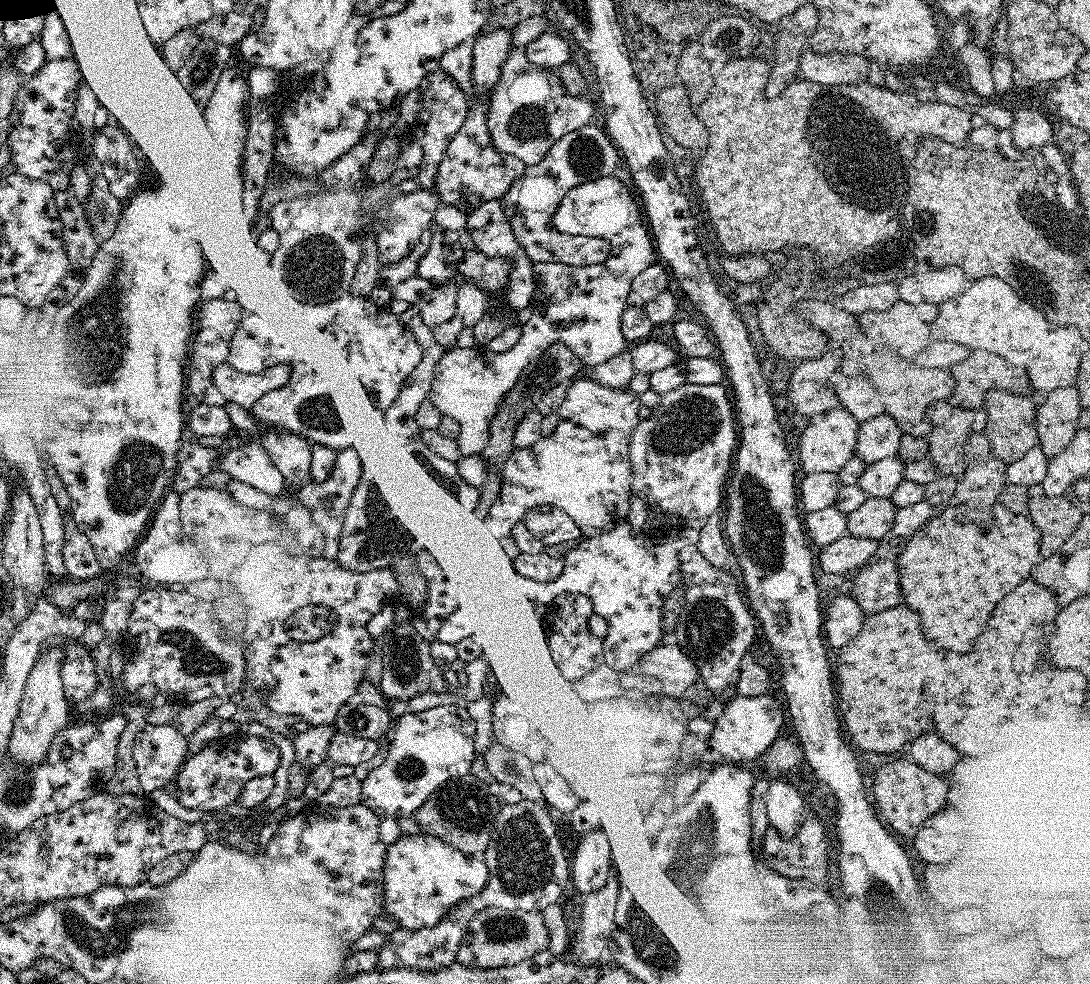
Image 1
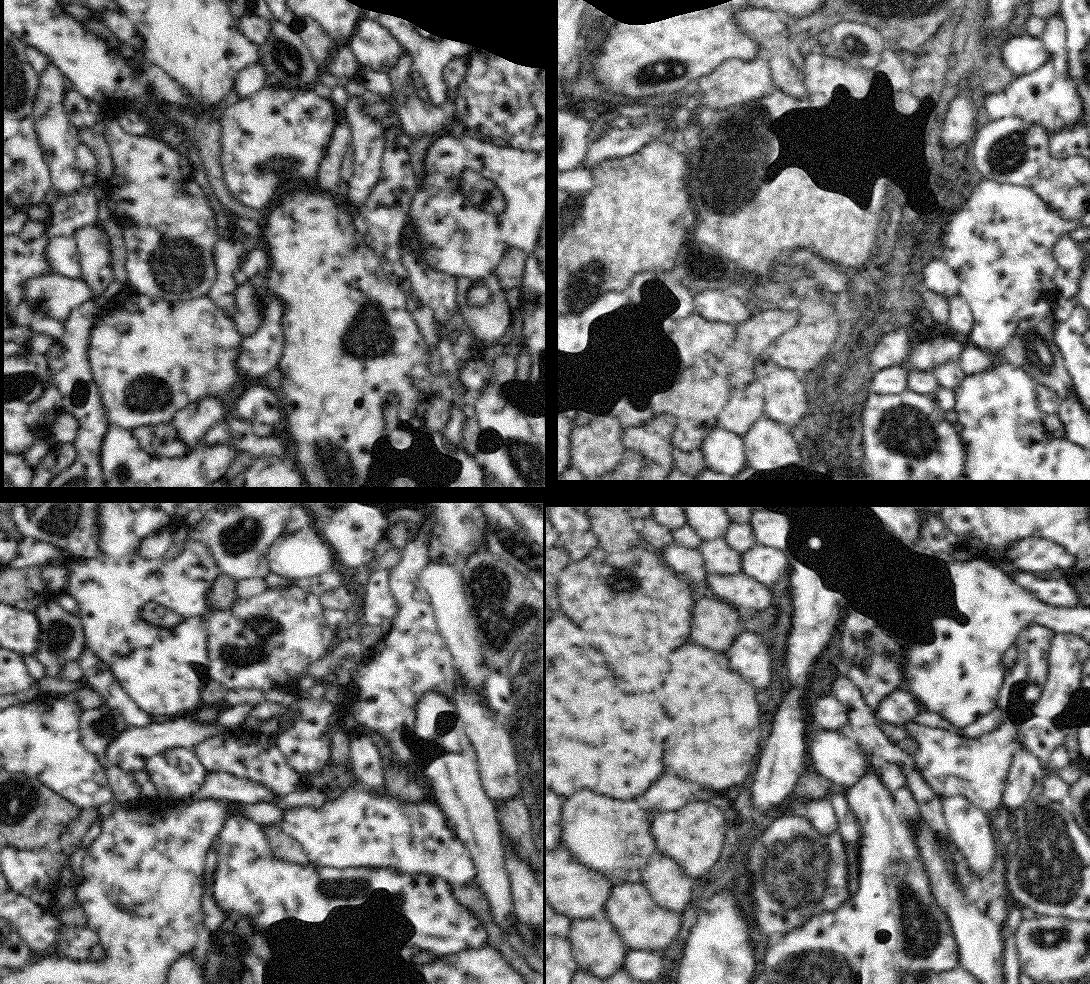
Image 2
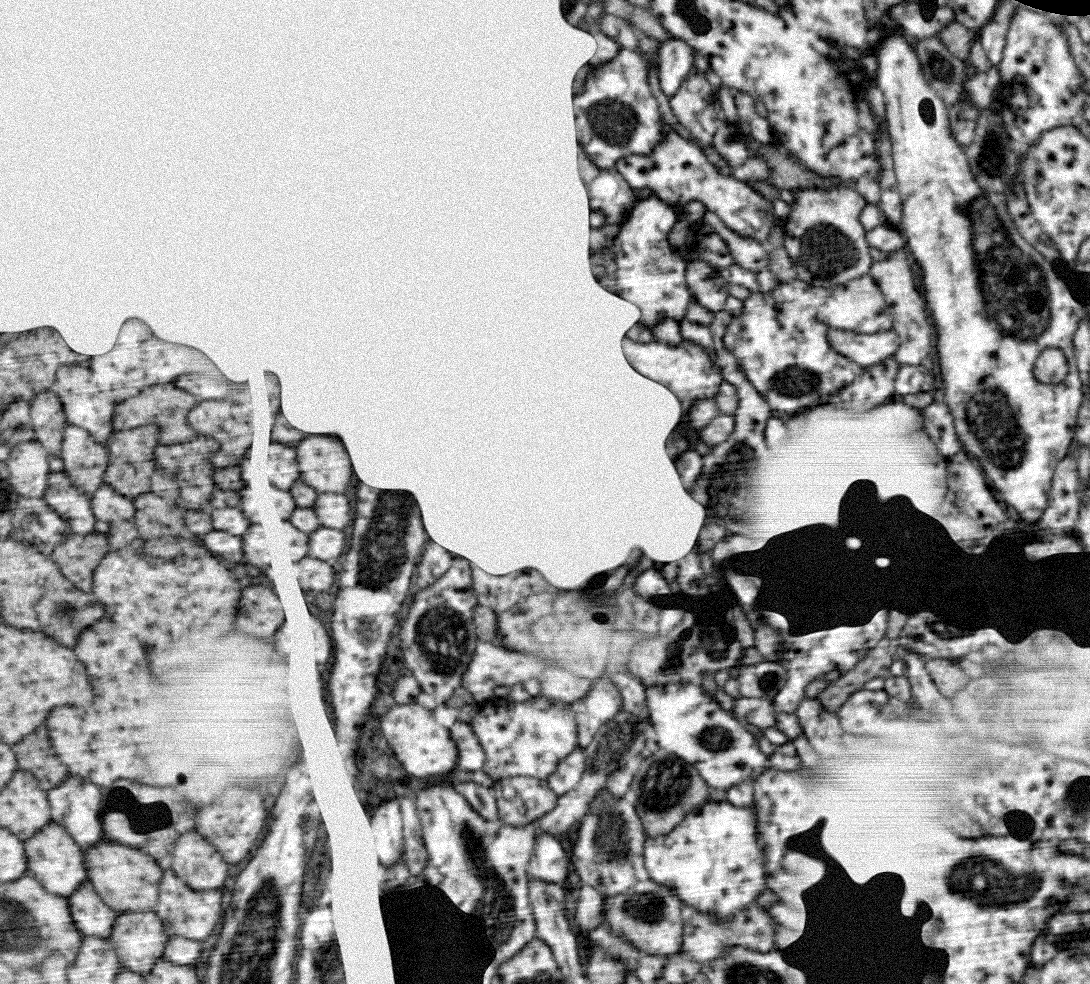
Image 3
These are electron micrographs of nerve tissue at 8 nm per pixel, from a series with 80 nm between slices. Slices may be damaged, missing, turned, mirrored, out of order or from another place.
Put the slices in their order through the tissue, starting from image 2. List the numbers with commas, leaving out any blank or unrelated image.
2, 1, 3

